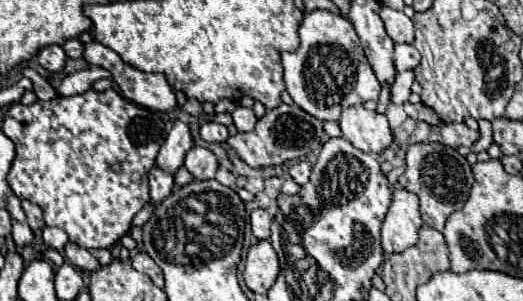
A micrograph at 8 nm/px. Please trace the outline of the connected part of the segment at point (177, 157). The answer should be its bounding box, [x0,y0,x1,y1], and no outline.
[156,121,192,173]

